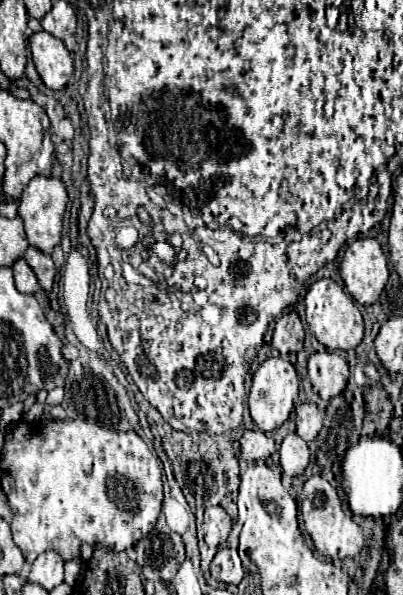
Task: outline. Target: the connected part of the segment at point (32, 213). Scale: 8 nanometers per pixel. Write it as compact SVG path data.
M36 176L30 180L30 184L26 186L26 190L20 198L20 206L18 206L18 214L24 220L24 228L26 228L30 246L36 246L44 254L52 254L54 246L60 244L66 204L68 204L68 196L66 196L66 188L64 188L62 180L44 178L44 176Z

